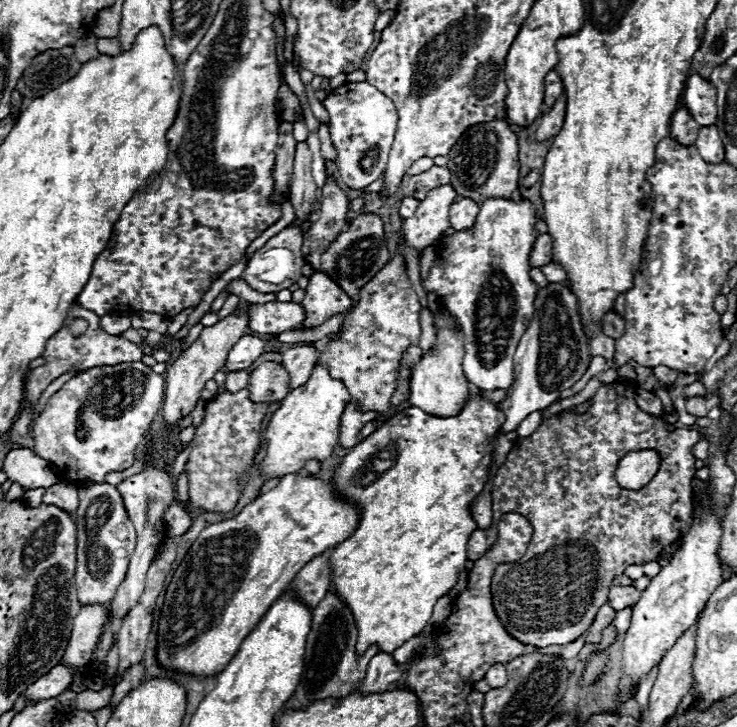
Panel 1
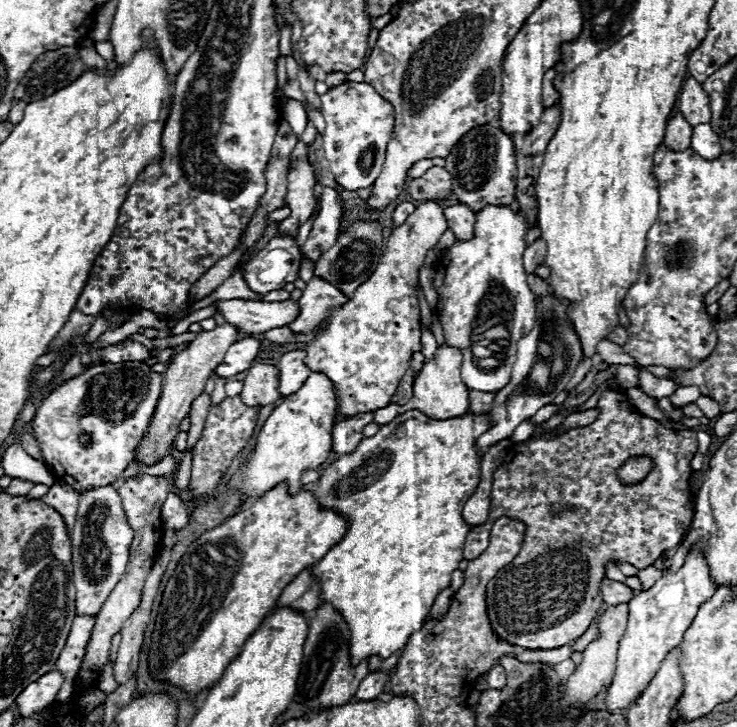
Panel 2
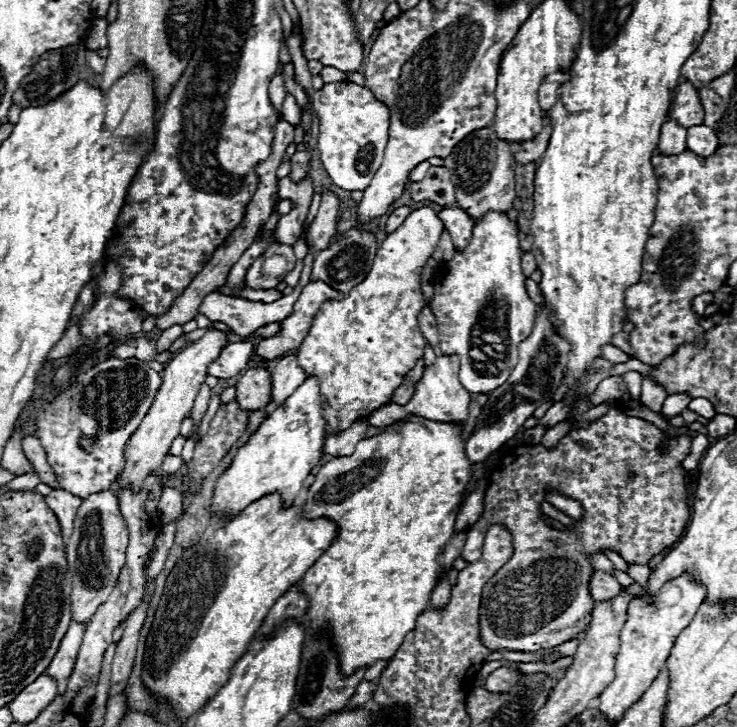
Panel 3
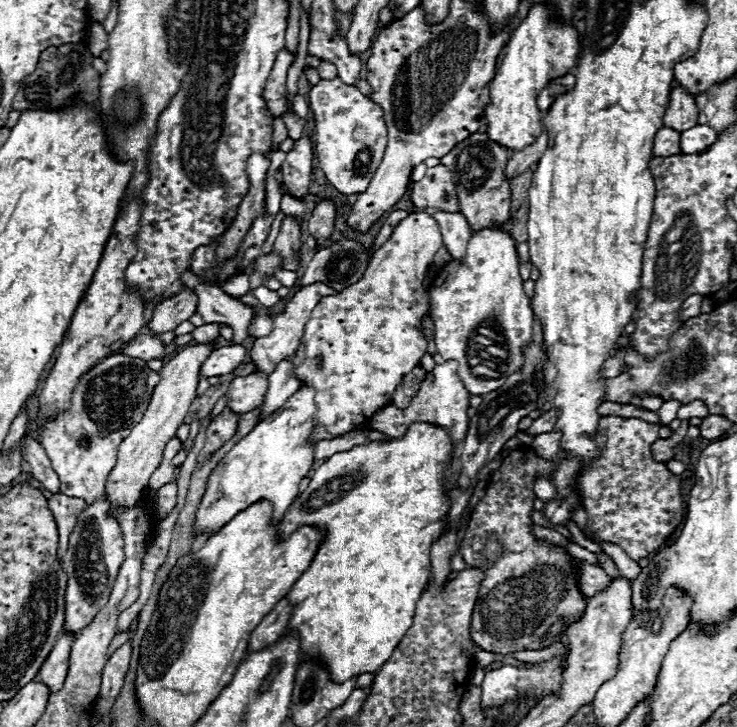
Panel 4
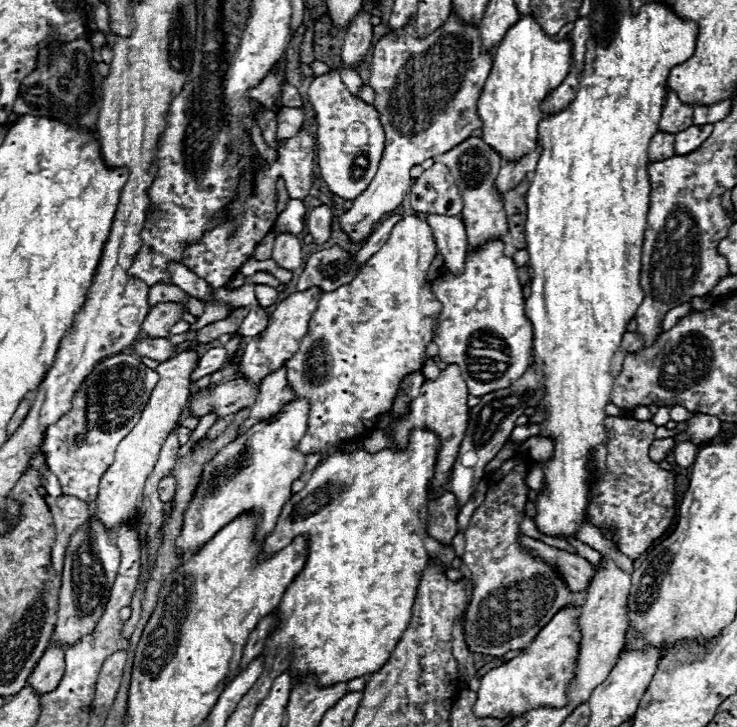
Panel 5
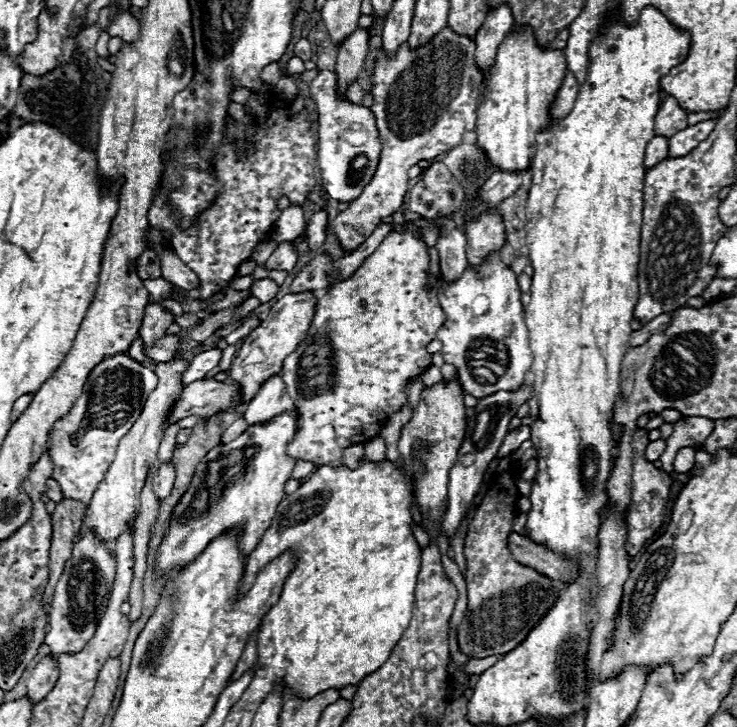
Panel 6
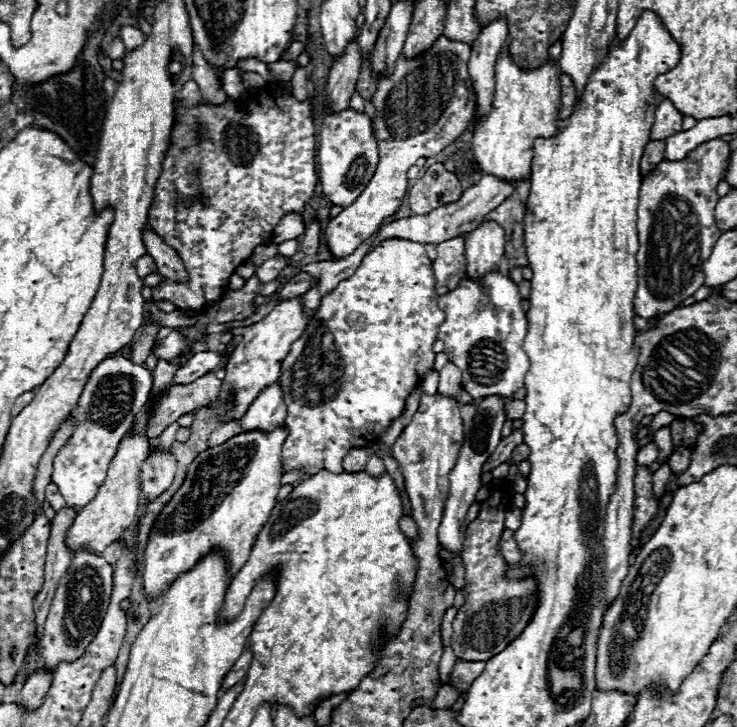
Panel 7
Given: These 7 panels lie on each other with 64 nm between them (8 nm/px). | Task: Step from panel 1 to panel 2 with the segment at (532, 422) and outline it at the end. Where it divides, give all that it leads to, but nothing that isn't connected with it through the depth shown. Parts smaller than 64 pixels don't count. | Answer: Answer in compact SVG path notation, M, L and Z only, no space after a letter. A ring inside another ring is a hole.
M524 420L524 422L514 430L514 434L512 434L510 440L512 440L512 442L524 442L524 440L530 438L532 430L534 430L534 426L530 424L530 420Z

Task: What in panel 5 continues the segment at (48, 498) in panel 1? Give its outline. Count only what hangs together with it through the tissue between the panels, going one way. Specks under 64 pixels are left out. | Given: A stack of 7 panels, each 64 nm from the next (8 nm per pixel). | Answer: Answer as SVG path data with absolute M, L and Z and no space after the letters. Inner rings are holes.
M60 496L52 508L54 514L54 528L56 528L56 540L52 546L52 568L56 574L62 572L66 550L70 544L70 536L86 522L90 516L90 506L84 500L78 500L74 496Z

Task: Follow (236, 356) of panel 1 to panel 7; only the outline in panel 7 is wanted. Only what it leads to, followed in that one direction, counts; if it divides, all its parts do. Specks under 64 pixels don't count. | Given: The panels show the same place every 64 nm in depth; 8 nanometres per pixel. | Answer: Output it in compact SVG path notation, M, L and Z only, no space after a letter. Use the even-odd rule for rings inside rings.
M198 352L176 370L172 382L190 384L190 382L202 378L204 374L214 372L218 366L220 366L220 352Z

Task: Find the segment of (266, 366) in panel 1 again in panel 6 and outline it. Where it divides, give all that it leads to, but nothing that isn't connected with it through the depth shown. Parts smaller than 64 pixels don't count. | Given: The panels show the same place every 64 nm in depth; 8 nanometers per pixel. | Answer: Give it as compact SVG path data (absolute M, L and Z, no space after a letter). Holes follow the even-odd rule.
M204 378L186 384L180 392L180 398L174 402L168 414L168 424L174 424L186 416L202 416L202 418L212 416L218 410L228 408L236 398L236 394L238 394L236 386L216 382L214 378Z

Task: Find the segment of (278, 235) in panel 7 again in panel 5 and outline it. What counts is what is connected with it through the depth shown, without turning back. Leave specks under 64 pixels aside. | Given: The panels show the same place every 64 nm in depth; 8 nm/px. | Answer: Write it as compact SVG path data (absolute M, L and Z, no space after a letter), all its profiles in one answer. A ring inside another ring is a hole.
M290 200L288 208L283 210L275 224L274 231L278 234L294 234L298 236L306 224L306 206L302 200Z

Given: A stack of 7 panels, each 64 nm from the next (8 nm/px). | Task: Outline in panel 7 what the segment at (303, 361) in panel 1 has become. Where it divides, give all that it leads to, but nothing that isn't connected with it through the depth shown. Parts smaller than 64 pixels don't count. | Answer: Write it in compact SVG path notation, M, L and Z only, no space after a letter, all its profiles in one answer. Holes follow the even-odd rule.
M272 384L258 394L258 398L250 404L248 412L242 418L244 432L264 432L270 434L276 426L280 426L286 418L286 404L282 398L280 384Z

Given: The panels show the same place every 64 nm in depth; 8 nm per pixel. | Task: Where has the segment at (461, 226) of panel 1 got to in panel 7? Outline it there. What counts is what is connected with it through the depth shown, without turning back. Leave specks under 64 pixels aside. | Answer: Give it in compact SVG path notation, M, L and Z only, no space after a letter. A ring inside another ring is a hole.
M452 238L440 242L436 246L436 260L432 262L434 280L436 280L436 294L448 294L448 290L458 288L458 284L466 278L466 254L464 254L464 238Z

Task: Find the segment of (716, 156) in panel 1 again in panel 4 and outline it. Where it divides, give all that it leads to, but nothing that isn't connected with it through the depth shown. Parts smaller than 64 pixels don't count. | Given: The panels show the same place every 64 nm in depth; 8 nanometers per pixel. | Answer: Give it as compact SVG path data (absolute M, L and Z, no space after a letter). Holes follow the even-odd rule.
M696 124L690 130L680 134L680 152L682 154L698 154L704 152L716 140L716 130L706 124Z

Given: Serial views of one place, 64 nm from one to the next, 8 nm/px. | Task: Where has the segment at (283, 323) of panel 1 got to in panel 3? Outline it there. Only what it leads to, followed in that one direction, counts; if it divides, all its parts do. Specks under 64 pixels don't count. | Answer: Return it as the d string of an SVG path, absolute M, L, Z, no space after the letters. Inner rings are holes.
M308 252L303 261L304 267L300 276L299 285L294 286L292 294L288 294L288 296L284 296L284 298L280 298L280 300L276 300L276 302L272 302L272 304L264 304L264 302L250 302L250 300L244 300L244 298L226 296L226 294L220 294L220 292L210 292L210 294L202 300L202 304L200 304L198 312L200 312L200 314L204 314L210 322L224 322L224 324L228 324L234 334L238 334L238 336L246 338L246 336L254 334L254 330L256 330L256 328L260 328L260 326L264 326L264 324L270 324L270 322L280 322L280 320L284 320L286 316L290 316L292 306L294 306L294 302L296 302L296 298L298 298L301 292L298 290L302 289L310 282L313 259L313 254Z

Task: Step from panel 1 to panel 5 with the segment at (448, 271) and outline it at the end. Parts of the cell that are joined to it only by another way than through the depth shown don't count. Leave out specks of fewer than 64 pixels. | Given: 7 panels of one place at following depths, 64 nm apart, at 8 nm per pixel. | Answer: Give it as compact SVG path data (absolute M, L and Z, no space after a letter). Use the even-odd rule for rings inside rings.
M500 240L486 244L478 254L468 252L466 268L460 276L452 276L448 272L440 274L434 284L432 292L436 300L442 304L442 314L438 318L438 328L434 334L434 342L440 348L440 360L446 364L460 366L462 378L466 382L468 394L484 396L500 388L512 386L530 366L532 362L532 332L530 322L526 320L524 312L524 298L522 298L522 284L518 280L518 268L512 258L502 254L504 244ZM472 340L484 340L490 348L500 350L508 356L508 368L502 372L498 380L476 380L468 372L468 348Z

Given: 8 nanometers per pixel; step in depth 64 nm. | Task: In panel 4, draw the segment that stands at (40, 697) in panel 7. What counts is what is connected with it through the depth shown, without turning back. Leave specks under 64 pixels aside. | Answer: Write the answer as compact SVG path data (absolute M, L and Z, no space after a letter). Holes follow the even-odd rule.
M64 634L54 648L50 650L48 658L44 660L44 664L40 666L40 672L36 674L34 682L42 682L50 688L50 692L56 692L58 688L62 688L66 672L68 672L68 656L70 656L70 644L74 642L76 636Z

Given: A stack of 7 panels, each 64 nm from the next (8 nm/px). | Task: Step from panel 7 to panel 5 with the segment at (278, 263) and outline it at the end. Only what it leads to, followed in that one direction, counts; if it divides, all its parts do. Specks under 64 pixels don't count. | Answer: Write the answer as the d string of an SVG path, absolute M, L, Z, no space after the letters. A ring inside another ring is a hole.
M280 234L274 242L274 250L272 250L272 260L286 270L294 270L300 266L302 262L302 254L300 254L300 240L296 236L290 234Z

